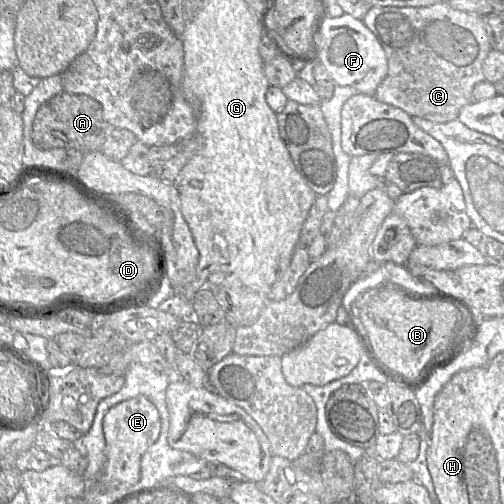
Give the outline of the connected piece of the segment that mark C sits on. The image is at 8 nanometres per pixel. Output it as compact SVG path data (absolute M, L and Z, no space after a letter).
M440 2L428 7L371 6L362 19L382 45L388 72L374 97L382 103L400 108L411 117L447 123L458 118L461 109L473 102L473 89L485 80L483 62L492 49L483 18Z

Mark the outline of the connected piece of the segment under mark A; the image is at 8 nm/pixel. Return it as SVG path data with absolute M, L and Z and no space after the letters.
M65 91L44 102L36 112L32 128L33 144L39 149L78 149L85 153L101 151L112 127L103 119L101 104L84 94Z

